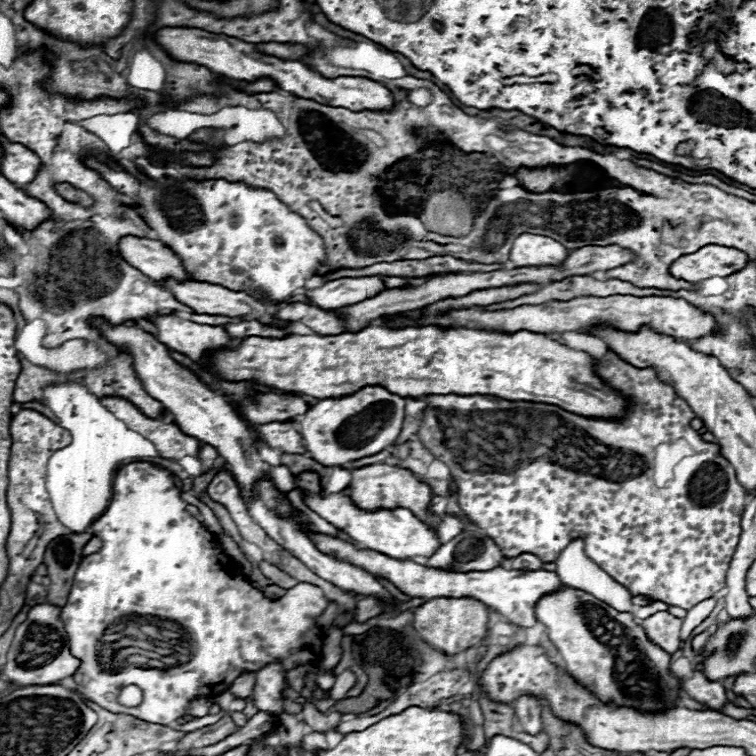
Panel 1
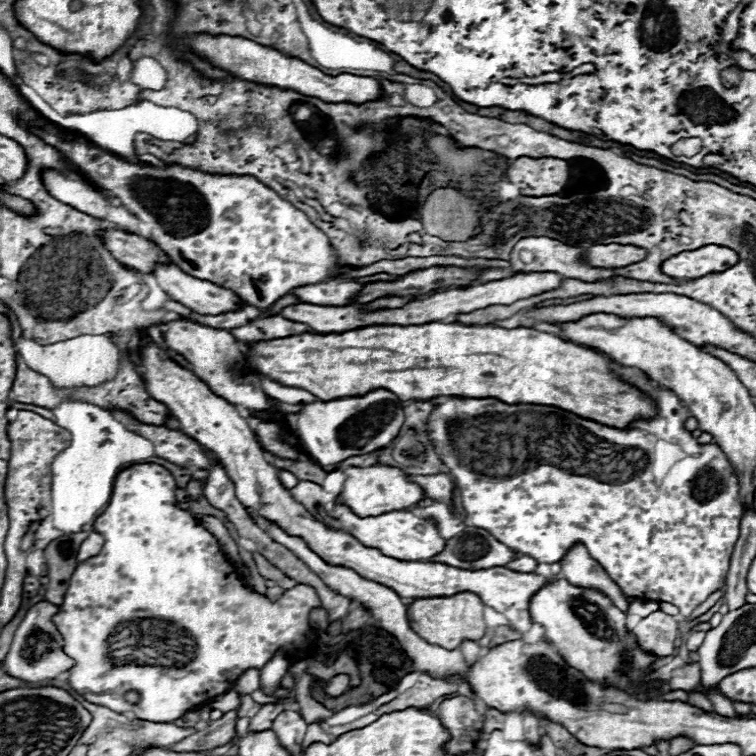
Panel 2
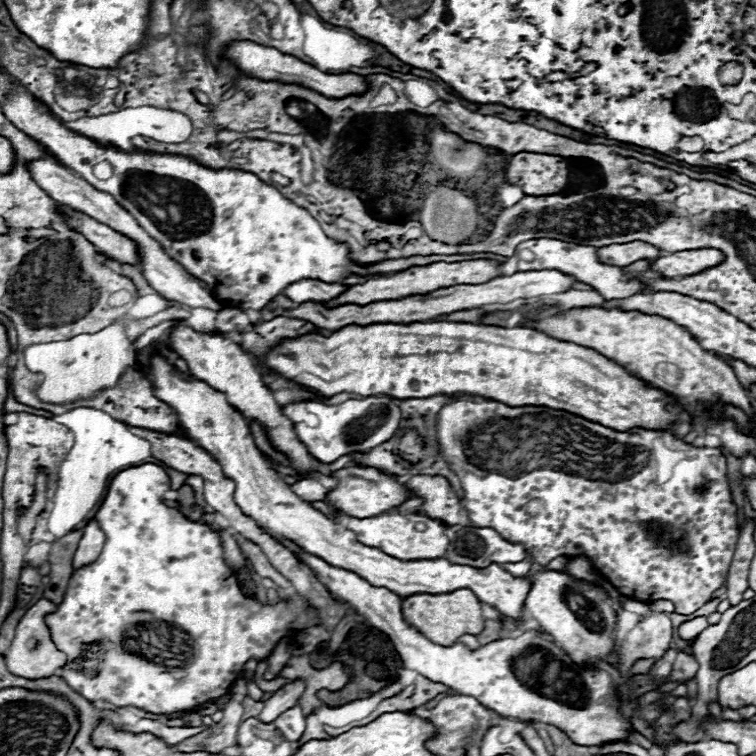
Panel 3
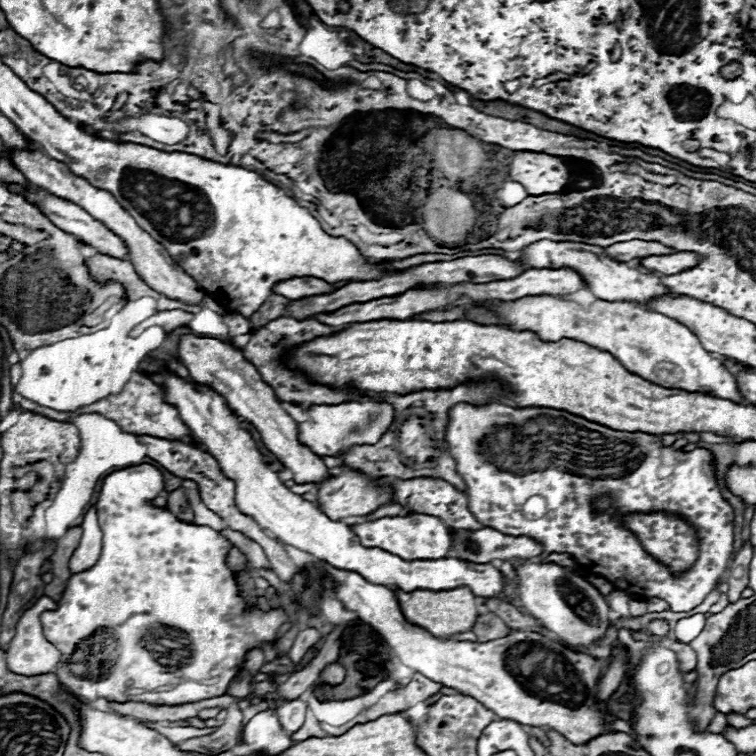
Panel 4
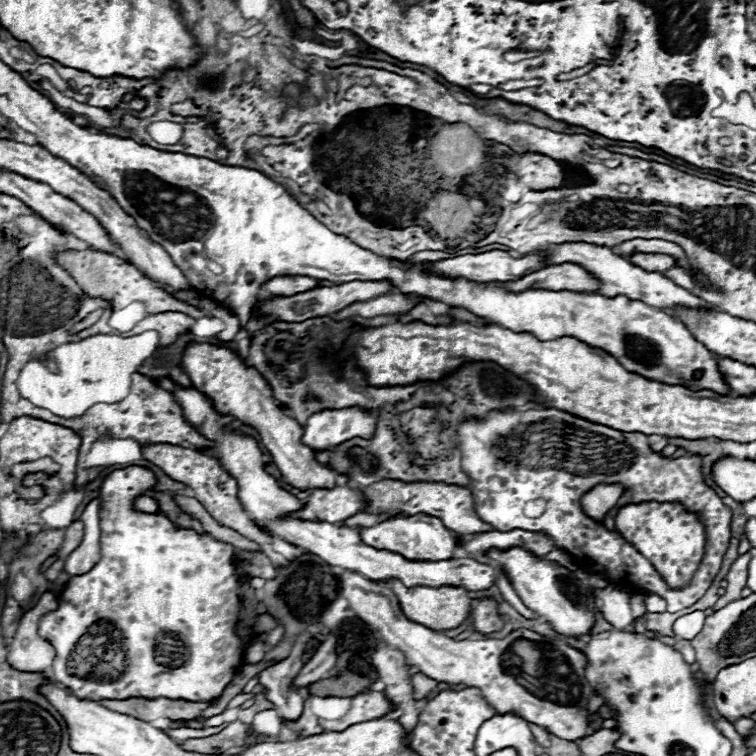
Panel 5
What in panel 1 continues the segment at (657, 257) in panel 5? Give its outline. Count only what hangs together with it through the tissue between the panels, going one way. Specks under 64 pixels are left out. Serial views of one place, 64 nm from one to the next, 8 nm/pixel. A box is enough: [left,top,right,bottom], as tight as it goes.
[670,244,748,284]

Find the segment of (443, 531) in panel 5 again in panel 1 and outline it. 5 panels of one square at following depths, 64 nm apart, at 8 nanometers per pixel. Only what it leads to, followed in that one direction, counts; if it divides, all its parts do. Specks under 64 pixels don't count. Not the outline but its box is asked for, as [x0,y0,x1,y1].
[294,472,438,558]

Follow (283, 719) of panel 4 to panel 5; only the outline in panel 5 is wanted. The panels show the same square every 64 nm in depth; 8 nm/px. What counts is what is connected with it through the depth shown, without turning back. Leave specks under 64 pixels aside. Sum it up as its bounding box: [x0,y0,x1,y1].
[258,633,312,720]

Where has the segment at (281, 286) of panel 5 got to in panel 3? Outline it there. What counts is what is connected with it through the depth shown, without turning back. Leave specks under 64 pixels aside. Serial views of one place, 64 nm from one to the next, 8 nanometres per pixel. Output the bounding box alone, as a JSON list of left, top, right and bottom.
[282,280,348,304]

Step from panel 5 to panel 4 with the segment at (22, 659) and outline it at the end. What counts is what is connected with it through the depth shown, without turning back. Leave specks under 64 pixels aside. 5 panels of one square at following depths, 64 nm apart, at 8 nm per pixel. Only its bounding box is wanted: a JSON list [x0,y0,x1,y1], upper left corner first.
[8,596,62,676]

